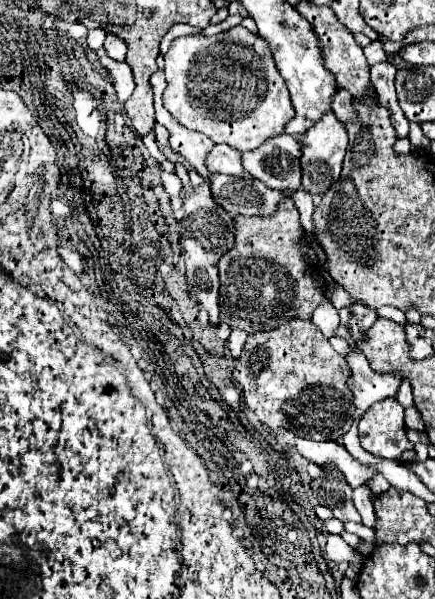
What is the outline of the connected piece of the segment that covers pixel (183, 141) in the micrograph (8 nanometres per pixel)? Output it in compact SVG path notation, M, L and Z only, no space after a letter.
M156 71L150 77L150 85L154 91L154 111L156 111L156 121L160 125L164 125L172 137L170 137L170 147L180 153L204 179L208 179L210 171L204 165L206 155L210 153L210 149L214 147L214 143L202 135L202 133L194 133L194 131L186 131L178 121L172 121L172 115L164 109L162 105L162 91L164 91L164 73Z

